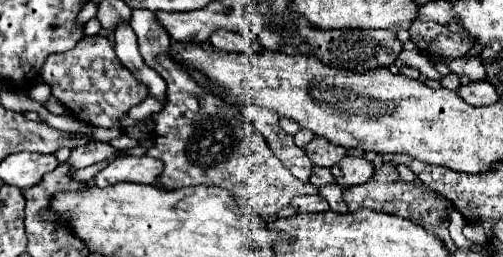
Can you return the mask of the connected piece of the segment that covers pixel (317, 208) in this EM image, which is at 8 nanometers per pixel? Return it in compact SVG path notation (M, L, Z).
M302 195L298 199L294 199L292 207L298 211L298 213L322 213L322 211L328 211L328 203L320 197L320 195Z

